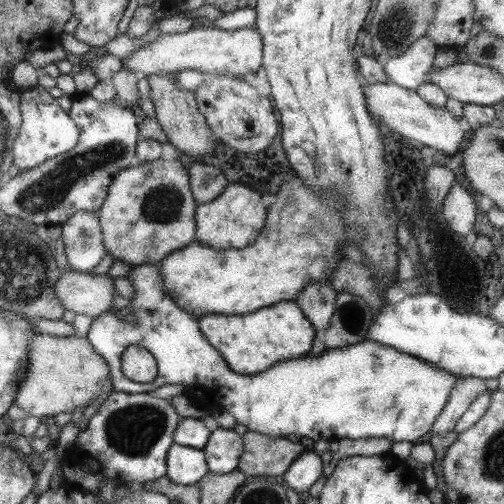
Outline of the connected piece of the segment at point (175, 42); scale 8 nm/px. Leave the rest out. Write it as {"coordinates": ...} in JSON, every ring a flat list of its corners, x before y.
{"coordinates":[[216,27,193,28,188,32,160,34,158,40,134,50,130,56,122,58,122,68,132,72,139,71,150,75,176,73,180,70,200,70,206,74,234,75,250,74,263,66,262,36,254,27,241,30,224,31]]}

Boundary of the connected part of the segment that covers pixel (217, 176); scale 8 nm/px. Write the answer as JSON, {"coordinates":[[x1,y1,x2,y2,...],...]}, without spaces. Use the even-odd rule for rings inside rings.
{"coordinates":[[194,164,187,169,190,173,190,190,198,205,218,198,218,194,230,183,222,170,210,165]]}

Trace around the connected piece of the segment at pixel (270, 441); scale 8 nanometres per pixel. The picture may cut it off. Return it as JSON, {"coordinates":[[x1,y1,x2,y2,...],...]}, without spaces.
{"coordinates":[[248,430,243,435,244,454,239,458,238,470,248,476,283,476,288,467,306,451,301,442,270,437]]}

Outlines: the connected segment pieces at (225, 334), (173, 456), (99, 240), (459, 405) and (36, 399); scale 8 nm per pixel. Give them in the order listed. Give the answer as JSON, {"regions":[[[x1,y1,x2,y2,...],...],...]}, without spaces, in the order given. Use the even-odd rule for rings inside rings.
{"regions":[[[278,302,248,314,228,316,205,314,198,319,200,330,211,346,236,374,252,376,278,362,295,360,311,354,317,333,296,302]],[[172,443,166,458,166,474,172,482,188,486,209,473,206,453,190,446]],[[80,210,72,215,62,225,62,240,70,267,80,273,90,273,107,254,99,215,94,211]],[[474,376,458,378,450,390,446,406,432,425,432,434,448,434,453,431,456,422,462,418,470,404,486,390,488,389,484,378]],[[34,334,30,338,28,354,28,366,22,376,21,384,16,388,16,400,14,405,19,406,26,416,56,416,62,412,74,412,76,408,87,406,98,396,104,399,114,391,114,385,110,381,110,371,104,358,92,347,87,337,78,337,75,334,60,338,52,334]]]}

